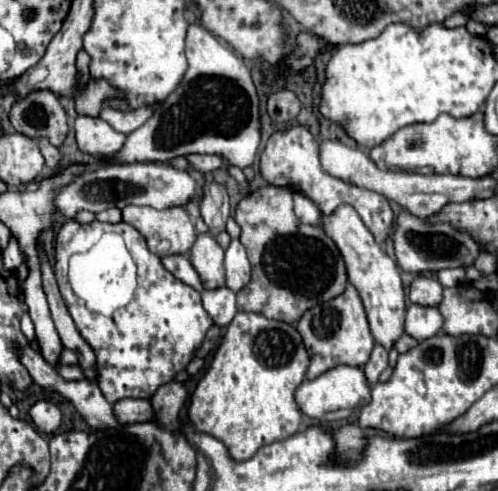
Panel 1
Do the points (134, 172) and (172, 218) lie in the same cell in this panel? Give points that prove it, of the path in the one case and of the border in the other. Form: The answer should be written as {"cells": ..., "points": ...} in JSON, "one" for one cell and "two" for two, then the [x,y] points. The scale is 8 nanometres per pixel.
{"cells":"two","points":[[122,210],[127,205],[130,204],[138,206],[151,206],[155,209],[160,210],[173,208],[176,206],[185,206]]}

